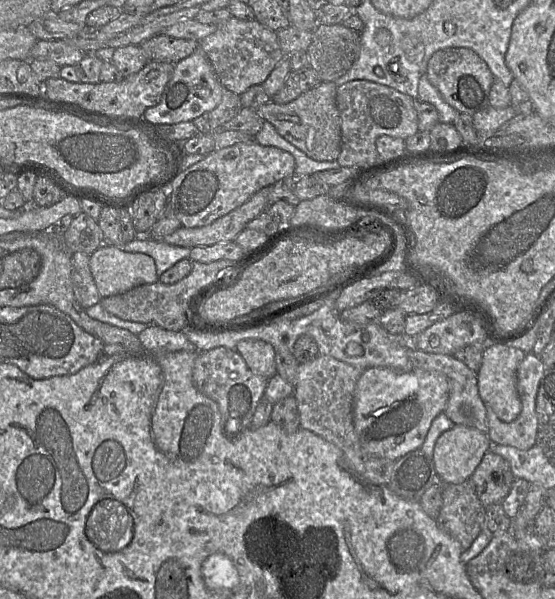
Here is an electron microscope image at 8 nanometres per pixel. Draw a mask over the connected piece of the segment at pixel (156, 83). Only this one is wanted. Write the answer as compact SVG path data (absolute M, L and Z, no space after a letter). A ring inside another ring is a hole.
M148 61L137 73L120 82L74 83L60 77L49 78L43 83L43 94L50 101L78 104L86 109L98 111L122 119L141 119L145 110L156 106L174 71L174 64Z

